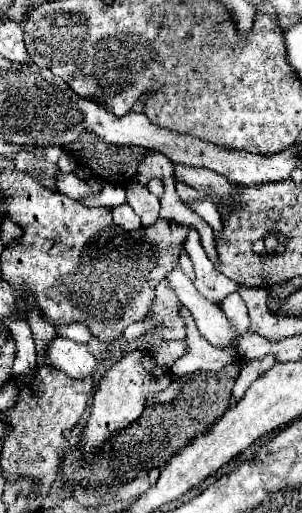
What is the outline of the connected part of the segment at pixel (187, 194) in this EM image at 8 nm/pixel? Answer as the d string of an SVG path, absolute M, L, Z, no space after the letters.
M176 183L176 191L180 193L180 199L183 202L187 202L188 200L202 200L206 197L206 193L196 191L196 189L190 189L190 187L184 185L184 183Z

